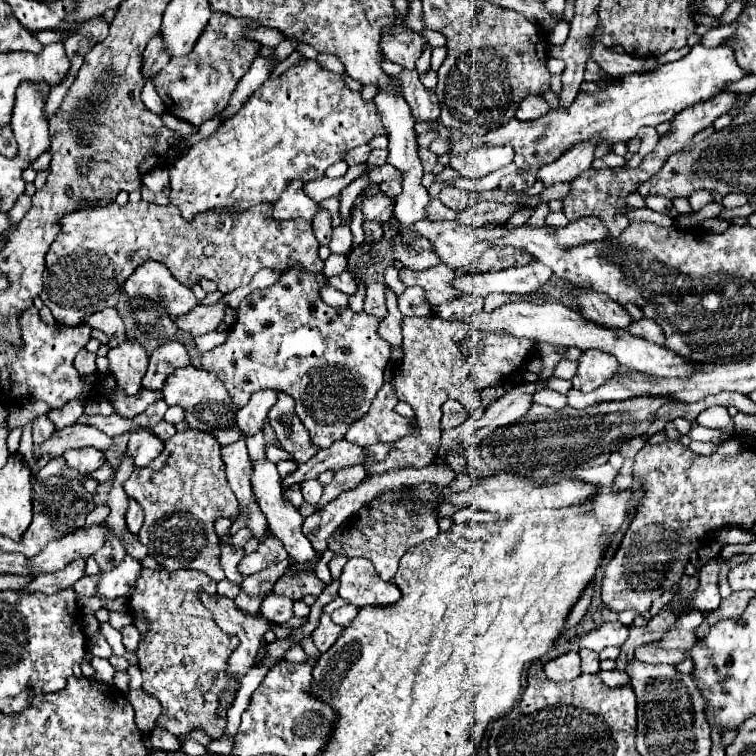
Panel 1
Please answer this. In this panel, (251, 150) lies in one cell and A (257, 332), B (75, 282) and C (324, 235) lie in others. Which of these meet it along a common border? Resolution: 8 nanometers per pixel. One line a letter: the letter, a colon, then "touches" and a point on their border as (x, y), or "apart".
A: apart
B: touches (215, 211)
C: apart

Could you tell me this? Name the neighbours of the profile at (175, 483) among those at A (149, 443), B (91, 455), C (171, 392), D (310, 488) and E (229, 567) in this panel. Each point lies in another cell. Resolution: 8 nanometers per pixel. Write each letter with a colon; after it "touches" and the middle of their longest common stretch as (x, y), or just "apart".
A: touches (153, 458)
B: apart
C: touches (199, 430)
D: apart
E: touches (220, 563)

